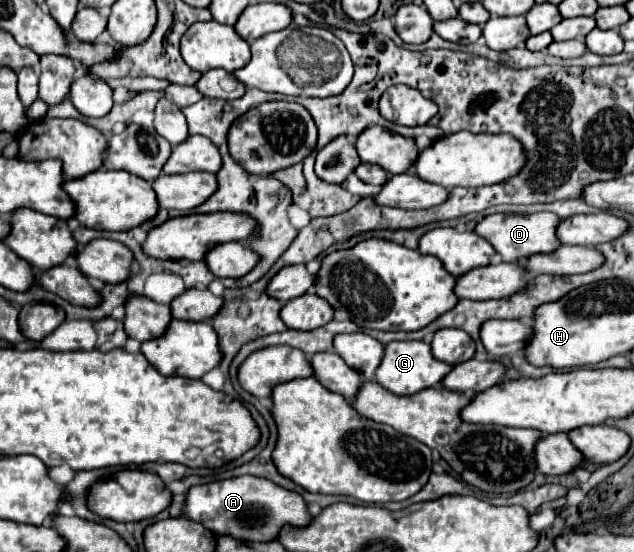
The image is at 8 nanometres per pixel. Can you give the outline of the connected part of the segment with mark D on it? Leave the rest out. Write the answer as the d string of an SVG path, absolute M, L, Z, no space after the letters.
M537 212L537 214L489 214L481 222L477 222L475 232L483 236L493 248L501 254L503 262L519 262L527 260L531 254L539 252L553 252L559 248L559 240L555 236L555 228L559 218L551 212Z

